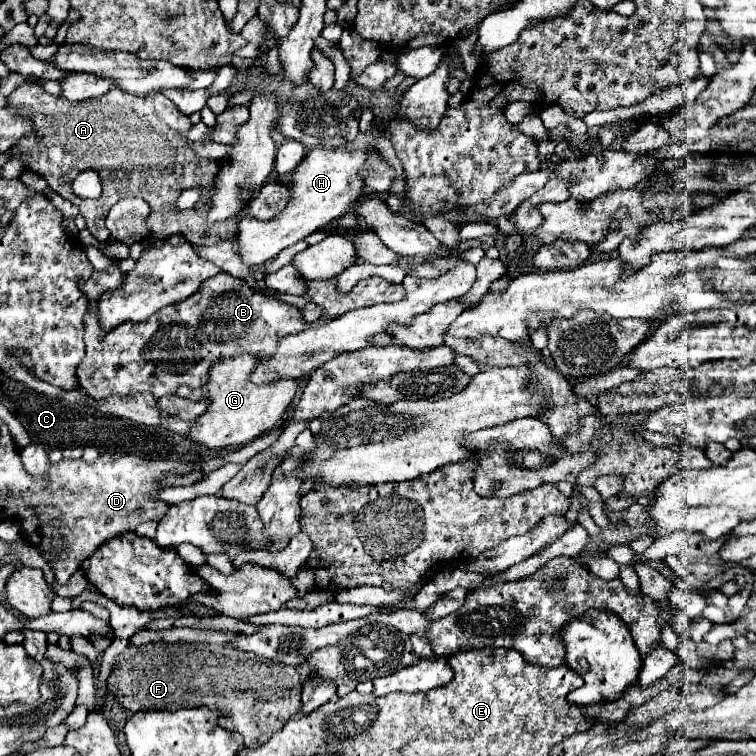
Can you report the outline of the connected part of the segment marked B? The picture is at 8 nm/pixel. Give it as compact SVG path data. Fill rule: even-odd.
M111 258L111 260L113 262L109 268L101 270L101 272L95 270L89 278L79 280L79 286L89 300L89 306L87 306L87 314L83 318L87 348L85 348L85 358L77 370L77 378L81 382L81 386L85 388L85 392L93 398L133 396L133 394L143 394L143 392L151 392L151 394L155 394L155 398L161 398L165 394L175 394L179 386L203 388L209 380L211 366L217 364L219 360L235 358L241 354L255 354L255 356L267 358L275 352L275 348L279 346L279 342L283 338L311 328L311 324L305 320L303 312L297 310L295 306L285 304L269 294L263 294L257 288L251 288L243 278L221 272L221 274L209 278L207 282L203 282L203 286L193 296L183 300L183 304L167 306L167 308L155 312L145 322L123 322L123 324L115 326L113 330L103 332L99 328L99 320L97 320L97 304L105 292L119 288L125 280L125 272L119 268L119 260L117 258Z

